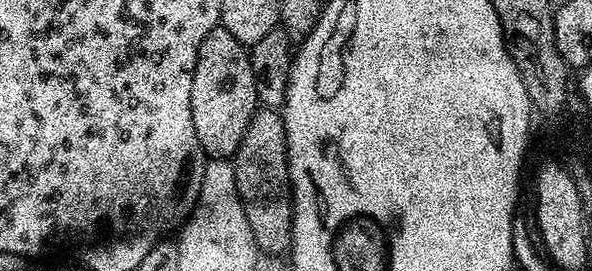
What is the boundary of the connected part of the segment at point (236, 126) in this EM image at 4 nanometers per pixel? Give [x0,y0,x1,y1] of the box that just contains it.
[192,28,259,158]

